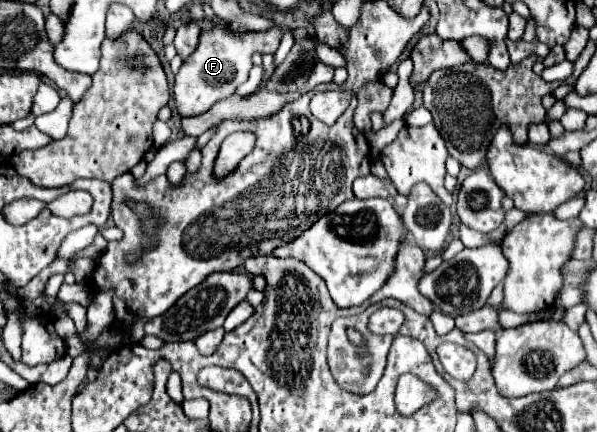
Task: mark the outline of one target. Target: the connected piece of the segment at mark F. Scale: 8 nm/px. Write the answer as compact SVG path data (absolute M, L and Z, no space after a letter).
M217 18L217 22L213 26L207 26L203 28L201 32L201 38L199 38L199 44L197 44L197 50L183 62L181 70L177 72L175 76L175 88L173 88L173 96L175 96L175 106L177 106L177 112L181 116L199 116L203 112L207 112L217 100L223 100L223 98L229 98L235 94L235 90L247 82L249 78L249 70L253 66L251 62L251 56L255 52L259 54L275 54L277 48L279 48L279 42L283 38L283 30L279 26L273 26L269 30L263 30L263 32L237 32L229 26L229 22Z

